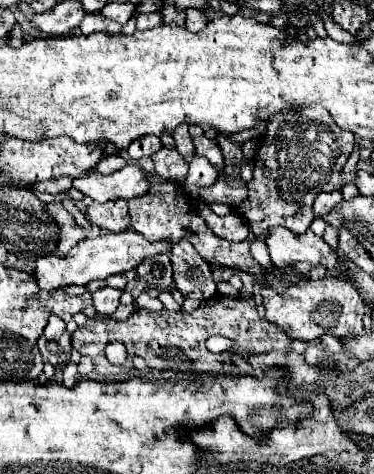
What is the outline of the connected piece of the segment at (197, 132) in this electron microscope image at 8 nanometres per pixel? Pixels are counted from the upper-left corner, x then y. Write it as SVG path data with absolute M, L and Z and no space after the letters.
M190 124L190 138L192 138L192 144L194 144L194 154L208 158L210 164L218 170L218 174L222 174L224 172L224 156L222 156L218 142L208 138L204 134L202 126L198 126L198 124Z

